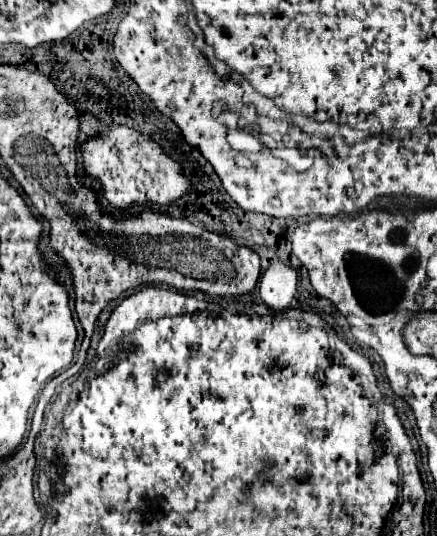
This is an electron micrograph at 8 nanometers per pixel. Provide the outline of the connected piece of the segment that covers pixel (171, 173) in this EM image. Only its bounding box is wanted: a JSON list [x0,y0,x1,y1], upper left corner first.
[82,125,190,211]

